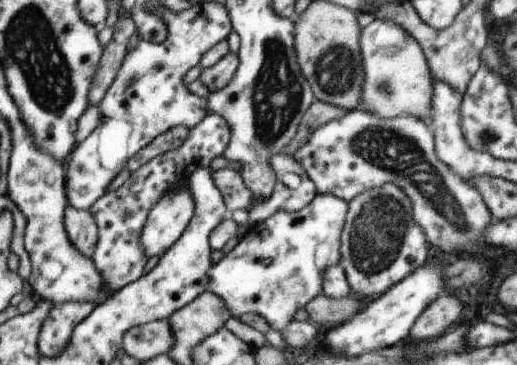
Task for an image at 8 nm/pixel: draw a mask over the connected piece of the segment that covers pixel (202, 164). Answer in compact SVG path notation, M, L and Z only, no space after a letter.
M210 112L197 126L189 129L176 150L168 151L137 171L132 171L132 177L122 187L104 195L90 209L99 228L93 261L105 277L109 292L116 294L117 291L124 291L142 278L148 258L141 247L141 234L154 207L178 179L189 177L198 168L209 168L212 159L223 156L230 139L230 124L222 116Z

